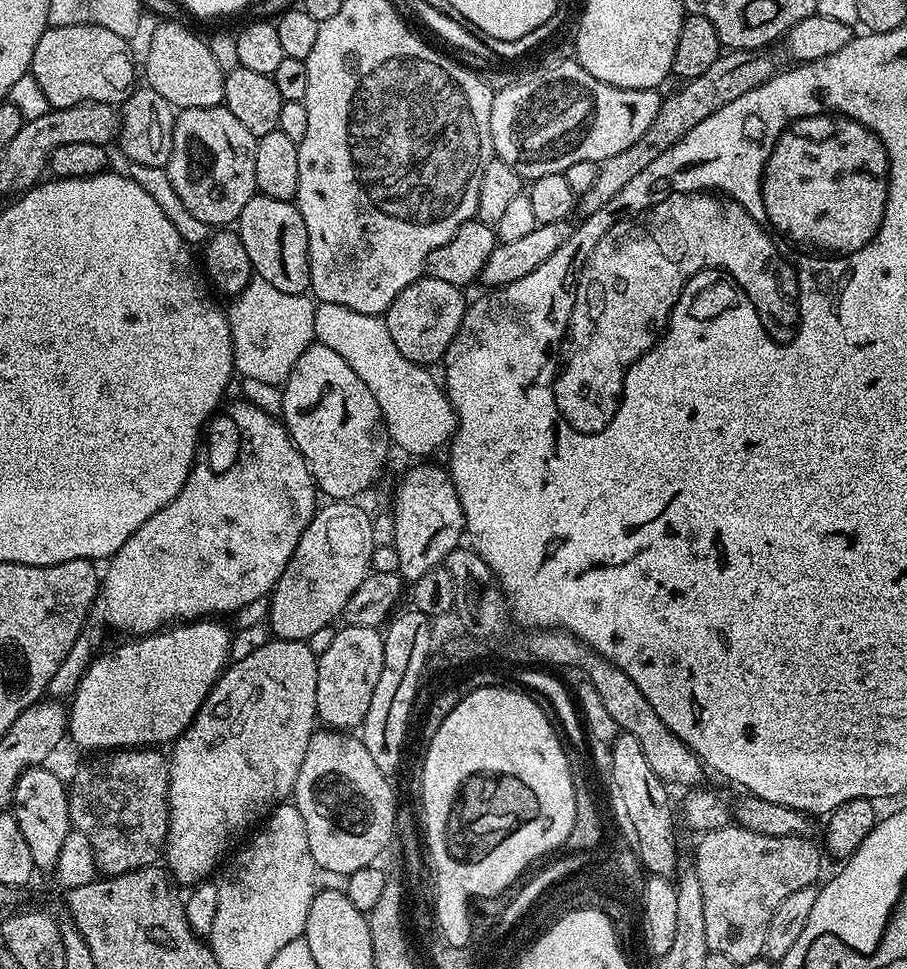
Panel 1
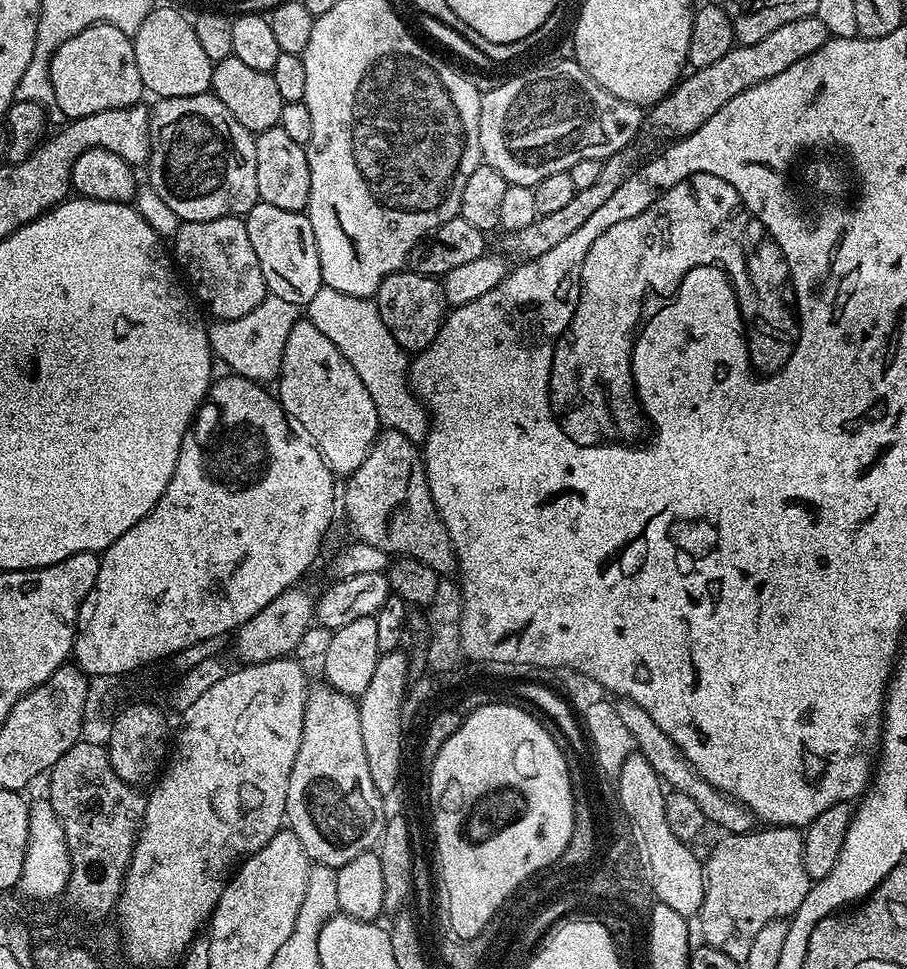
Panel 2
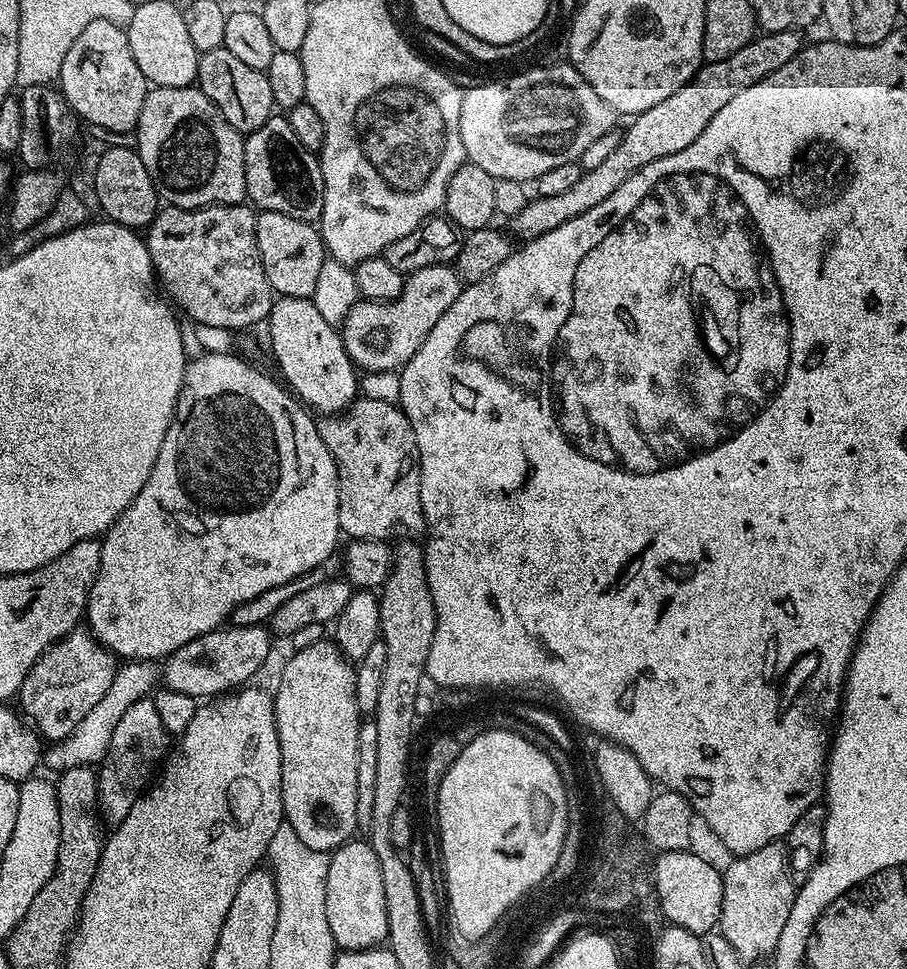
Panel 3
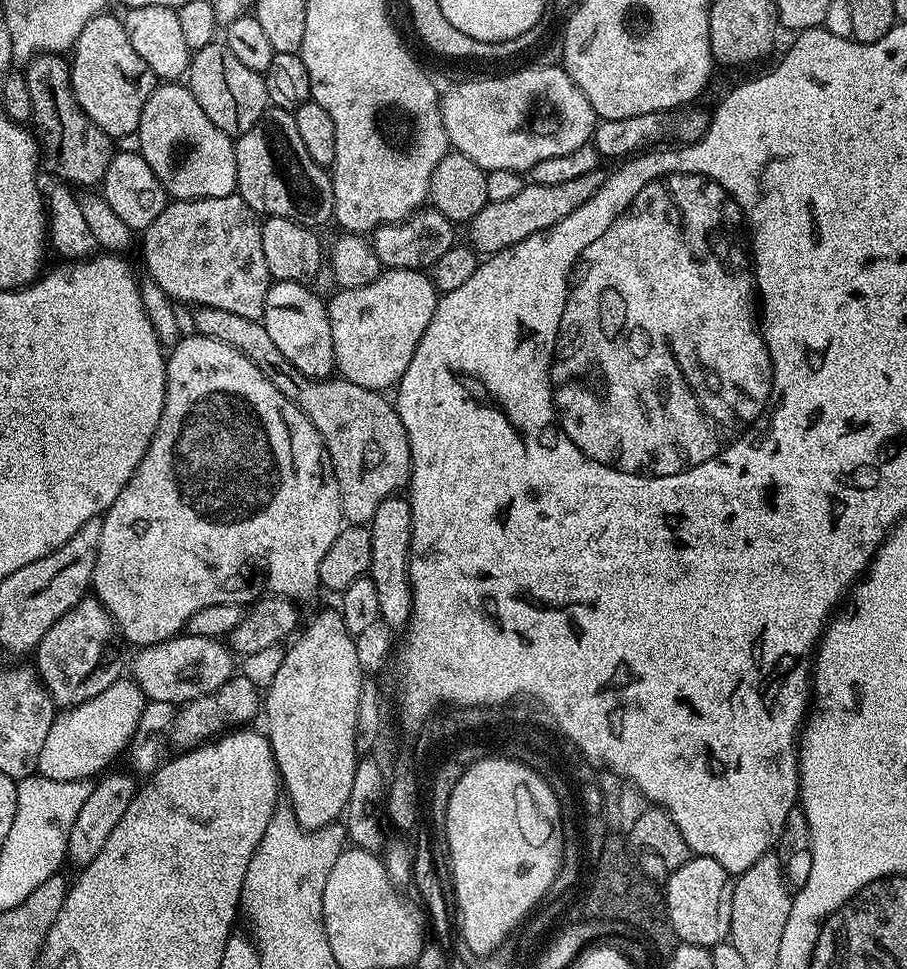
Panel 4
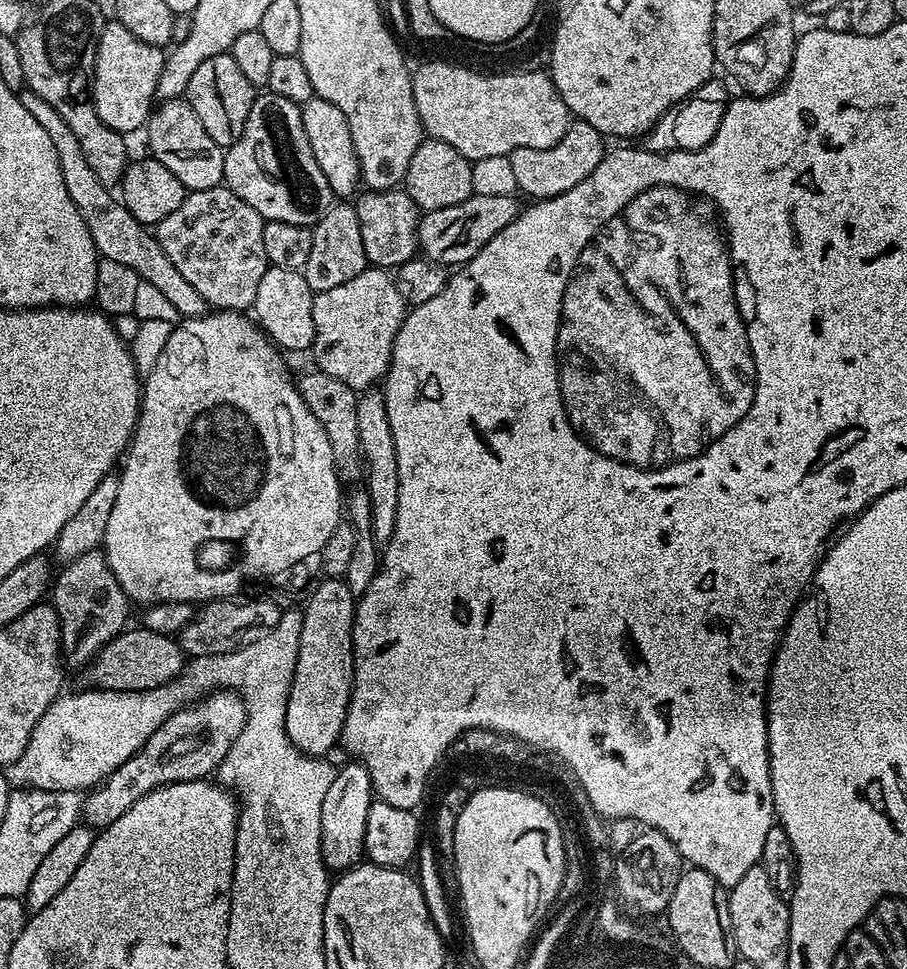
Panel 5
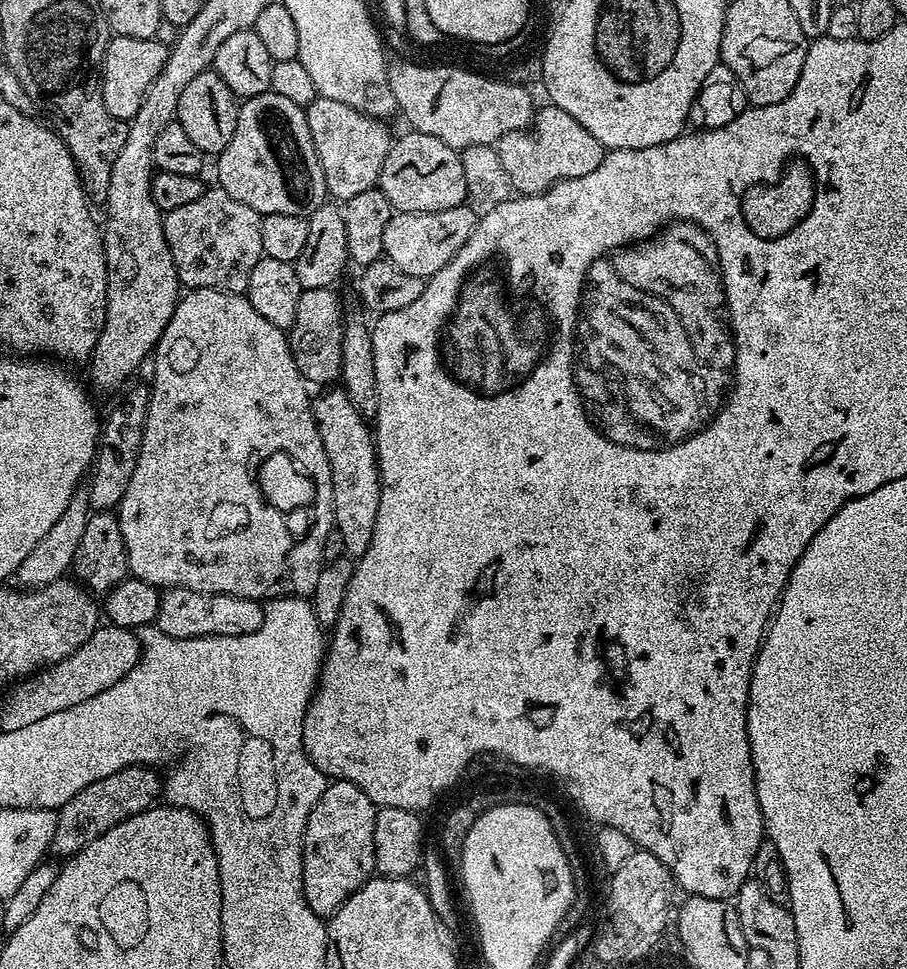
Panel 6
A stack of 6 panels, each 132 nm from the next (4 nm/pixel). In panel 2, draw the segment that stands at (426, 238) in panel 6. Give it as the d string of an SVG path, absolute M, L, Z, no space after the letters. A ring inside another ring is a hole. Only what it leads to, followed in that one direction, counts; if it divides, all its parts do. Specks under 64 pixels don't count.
M807 16L794 18L794 22L786 22L786 26L778 26L778 30L766 34L762 42L737 43L725 56L718 58L718 62L689 71L676 87L651 105L646 112L647 131L649 128L652 132L668 132L667 139L672 142L681 136L689 136L702 126L702 122L714 118L730 98L742 94L742 90L750 90L750 86L758 86L758 82L774 78L774 74L782 74L782 70L794 66L794 62L814 54L814 50L822 47L829 38L826 22L817 16Z

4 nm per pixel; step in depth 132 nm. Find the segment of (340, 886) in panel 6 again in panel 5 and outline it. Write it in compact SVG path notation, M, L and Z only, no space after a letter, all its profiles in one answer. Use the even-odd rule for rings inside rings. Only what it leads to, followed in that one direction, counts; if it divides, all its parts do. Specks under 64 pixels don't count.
M359 762L340 764L336 770L334 782L326 790L326 798L322 798L322 858L324 865L333 873L346 872L355 868L365 859L364 839L366 838L366 814L370 814L370 806L374 799L372 779L366 766Z

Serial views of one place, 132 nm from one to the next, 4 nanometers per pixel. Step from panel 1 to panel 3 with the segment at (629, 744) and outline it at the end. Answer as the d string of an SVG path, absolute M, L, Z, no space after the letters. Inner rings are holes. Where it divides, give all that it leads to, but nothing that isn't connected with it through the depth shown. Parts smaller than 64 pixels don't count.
M695 851L661 852L655 857L657 896L663 912L663 919L669 925L685 928L695 936L703 937L719 925L722 914L722 890L724 877L721 869L708 860L695 856Z

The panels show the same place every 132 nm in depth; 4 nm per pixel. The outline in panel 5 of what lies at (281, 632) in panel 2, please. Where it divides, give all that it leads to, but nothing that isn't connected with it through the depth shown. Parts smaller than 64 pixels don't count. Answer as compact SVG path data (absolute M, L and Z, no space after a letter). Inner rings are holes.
M143 626L129 627L114 637L95 660L87 665L88 680L93 689L105 692L145 692L169 684L184 671L185 653L171 635L164 635Z

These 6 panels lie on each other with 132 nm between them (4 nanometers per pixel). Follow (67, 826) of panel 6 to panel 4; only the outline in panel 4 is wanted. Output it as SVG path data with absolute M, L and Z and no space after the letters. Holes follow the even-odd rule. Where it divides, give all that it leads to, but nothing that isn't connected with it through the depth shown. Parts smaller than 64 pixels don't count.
M246 674L233 675L222 686L218 686L216 692L200 696L196 700L190 700L175 713L170 729L172 744L176 750L191 750L200 747L201 744L227 733L229 730L248 726L256 714L259 715L262 706L262 698L259 687L250 682Z

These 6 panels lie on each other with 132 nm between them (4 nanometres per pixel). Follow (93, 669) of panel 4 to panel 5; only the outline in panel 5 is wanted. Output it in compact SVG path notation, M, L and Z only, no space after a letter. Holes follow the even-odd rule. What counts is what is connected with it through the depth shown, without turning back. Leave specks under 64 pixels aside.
M103 551L78 554L78 558L67 561L63 568L51 585L50 603L60 619L60 643L67 663L84 666L95 660L104 645L125 631L130 601L118 578L114 578L114 570L110 570Z

